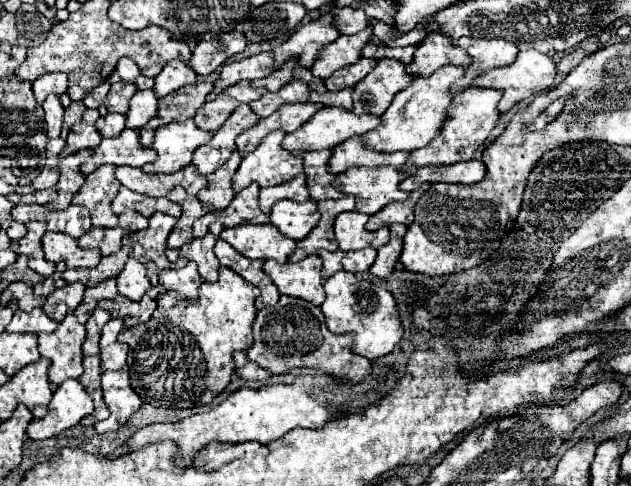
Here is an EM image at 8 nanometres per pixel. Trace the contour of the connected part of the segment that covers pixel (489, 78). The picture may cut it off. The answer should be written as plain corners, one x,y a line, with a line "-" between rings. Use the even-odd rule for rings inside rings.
527,49
527,51
519,51
515,63
511,63
509,67
499,67
493,71
487,71
485,75
479,75
477,79
473,79
473,87
489,87
489,89
499,89
503,91
503,97
497,105
499,113
507,113
511,111
515,105
519,105
521,101
535,97
541,91
547,91
553,85
555,79
555,63
551,57
535,51
535,49

